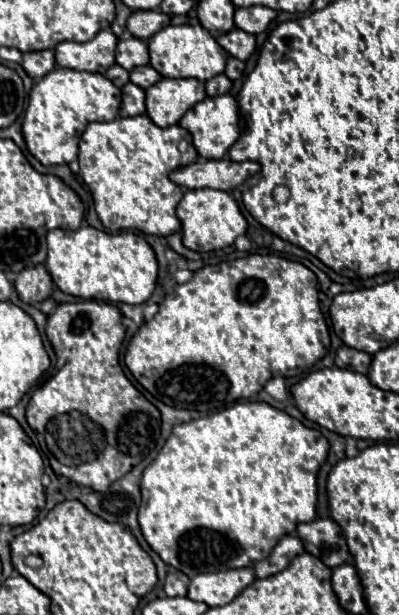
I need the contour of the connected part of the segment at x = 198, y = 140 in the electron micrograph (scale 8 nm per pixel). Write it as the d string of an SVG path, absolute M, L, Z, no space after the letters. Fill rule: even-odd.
M223 94L223 96L213 96L197 102L179 122L181 128L185 128L191 138L193 146L199 156L203 158L213 158L219 160L225 156L227 148L239 138L239 118L237 118L237 102L233 96Z

